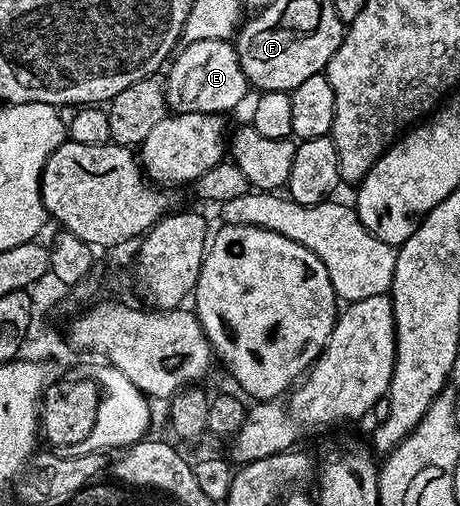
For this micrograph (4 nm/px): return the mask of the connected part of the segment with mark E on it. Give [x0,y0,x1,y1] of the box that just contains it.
[165,39,249,115]

